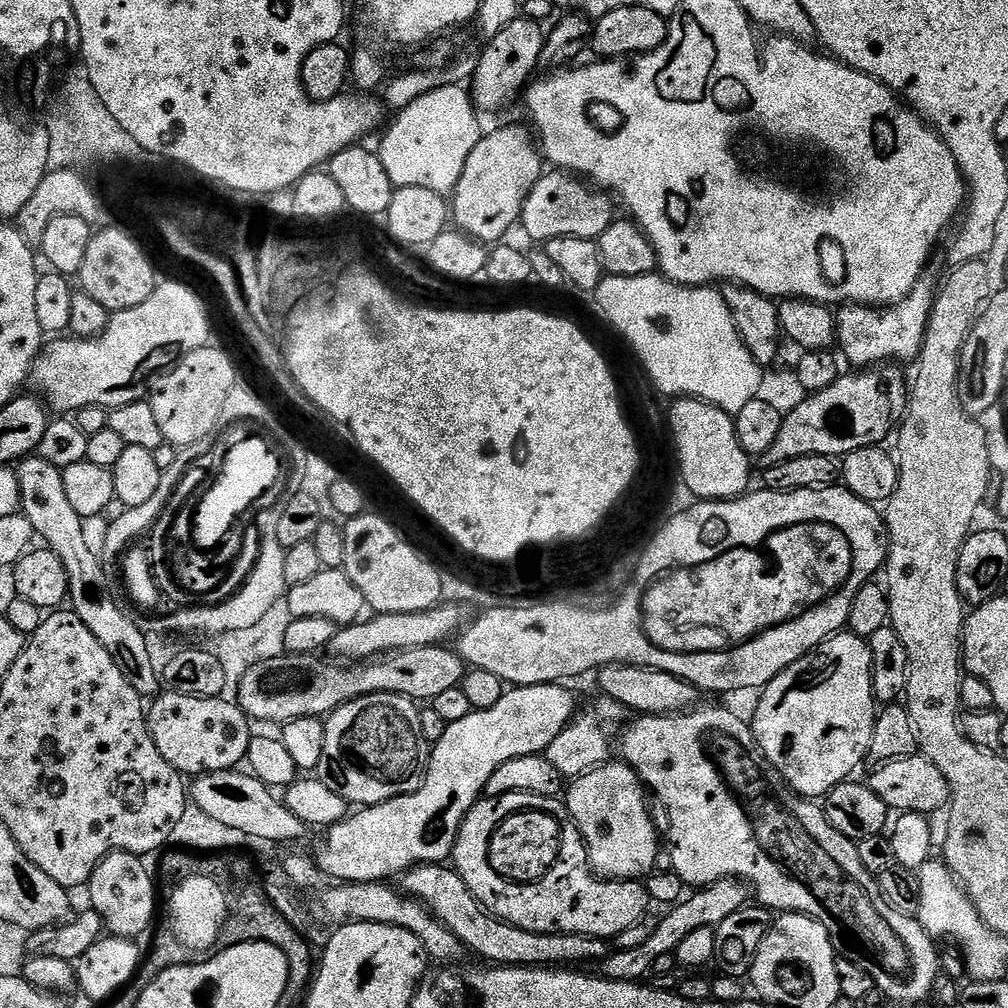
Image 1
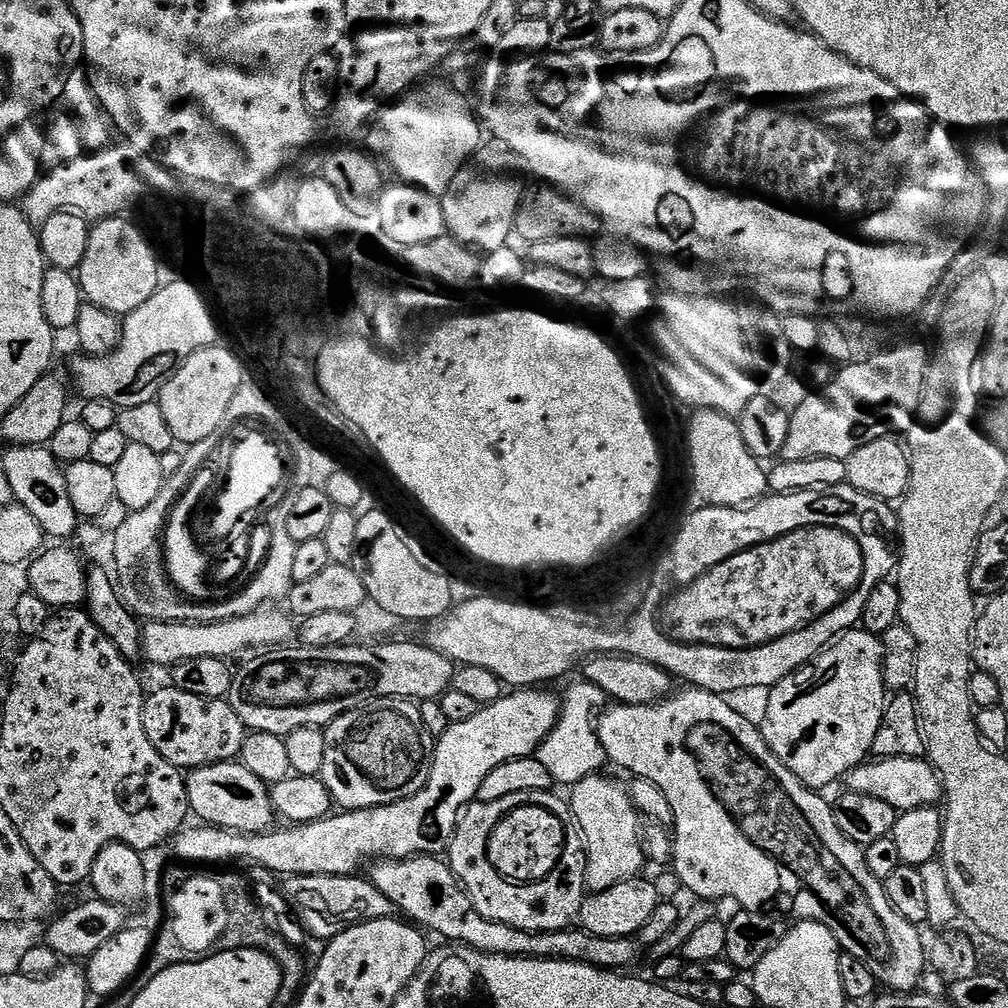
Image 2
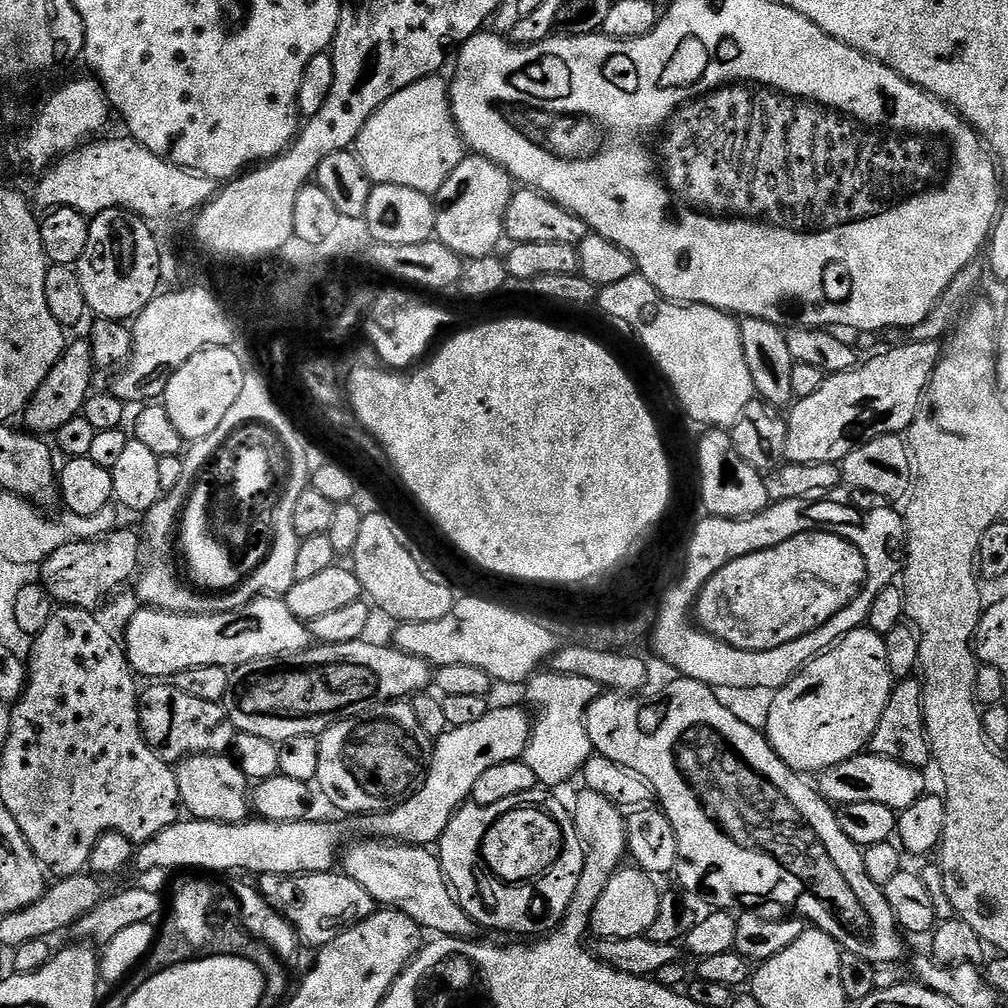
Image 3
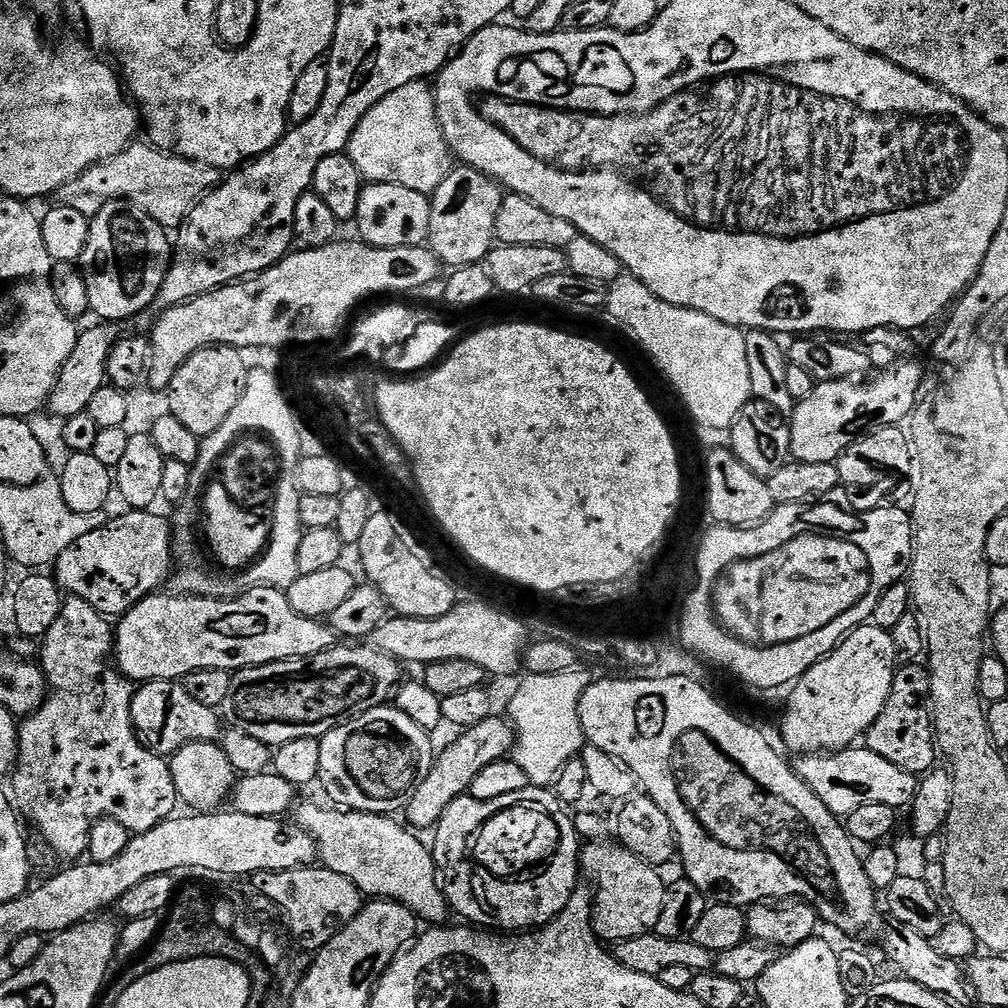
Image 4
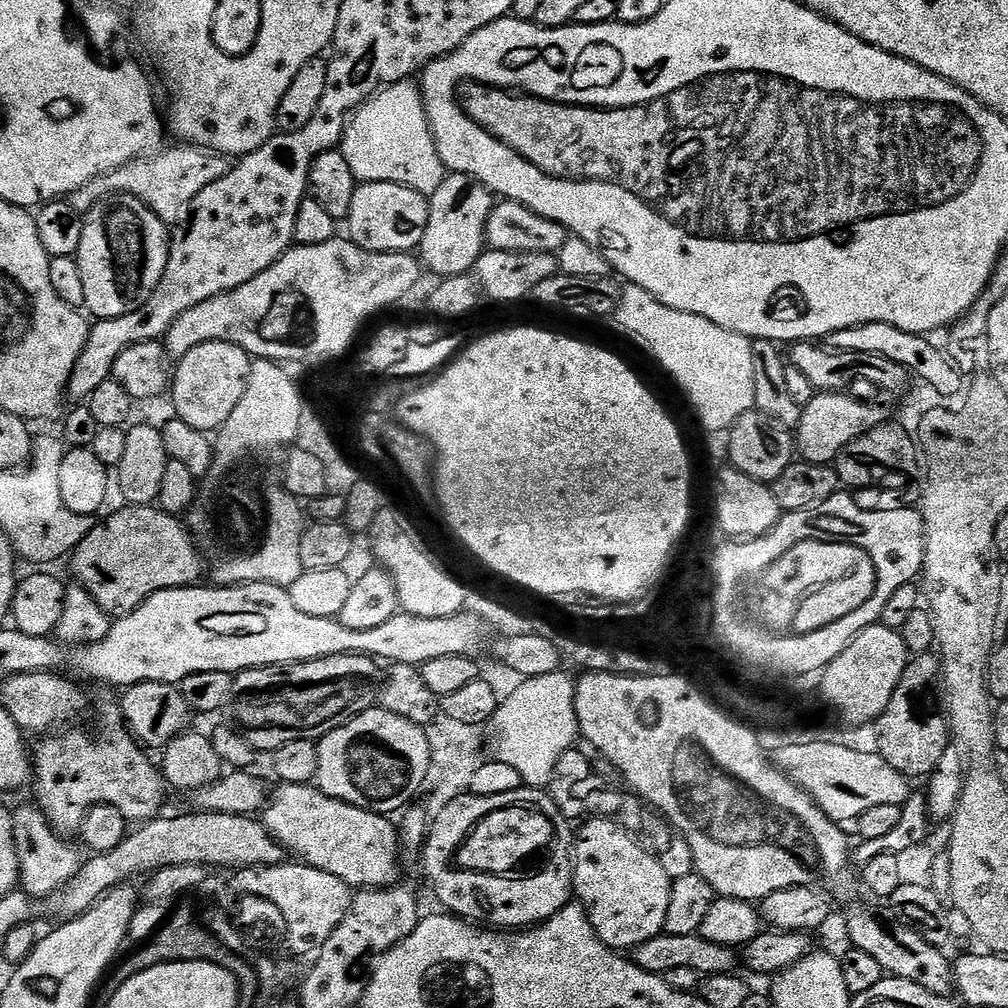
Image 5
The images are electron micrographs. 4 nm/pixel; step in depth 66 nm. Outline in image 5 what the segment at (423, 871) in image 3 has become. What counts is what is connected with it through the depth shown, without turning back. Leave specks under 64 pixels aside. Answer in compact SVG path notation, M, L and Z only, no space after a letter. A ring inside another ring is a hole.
M281 784L271 789L262 809L264 829L280 843L280 847L292 852L311 868L326 870L326 874L334 874L334 878L342 878L349 888L363 890L365 888L390 888L397 883L400 876L400 852L402 845L398 828L392 824L387 815L379 812L368 812L353 804L330 798L312 784Z

